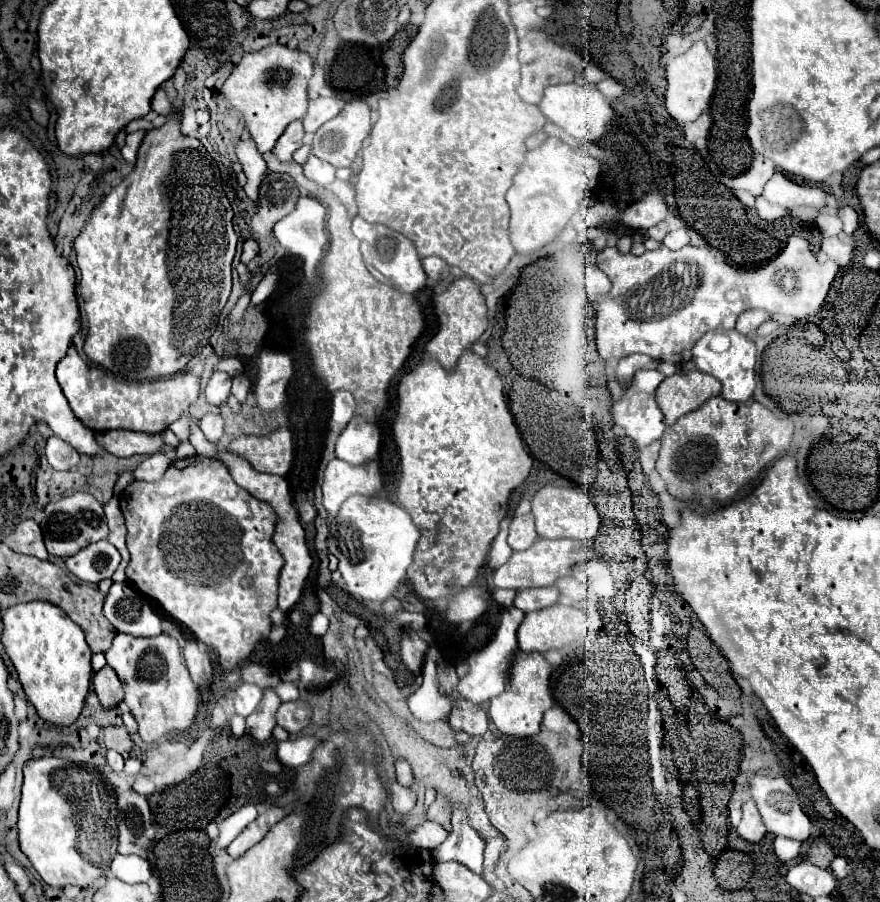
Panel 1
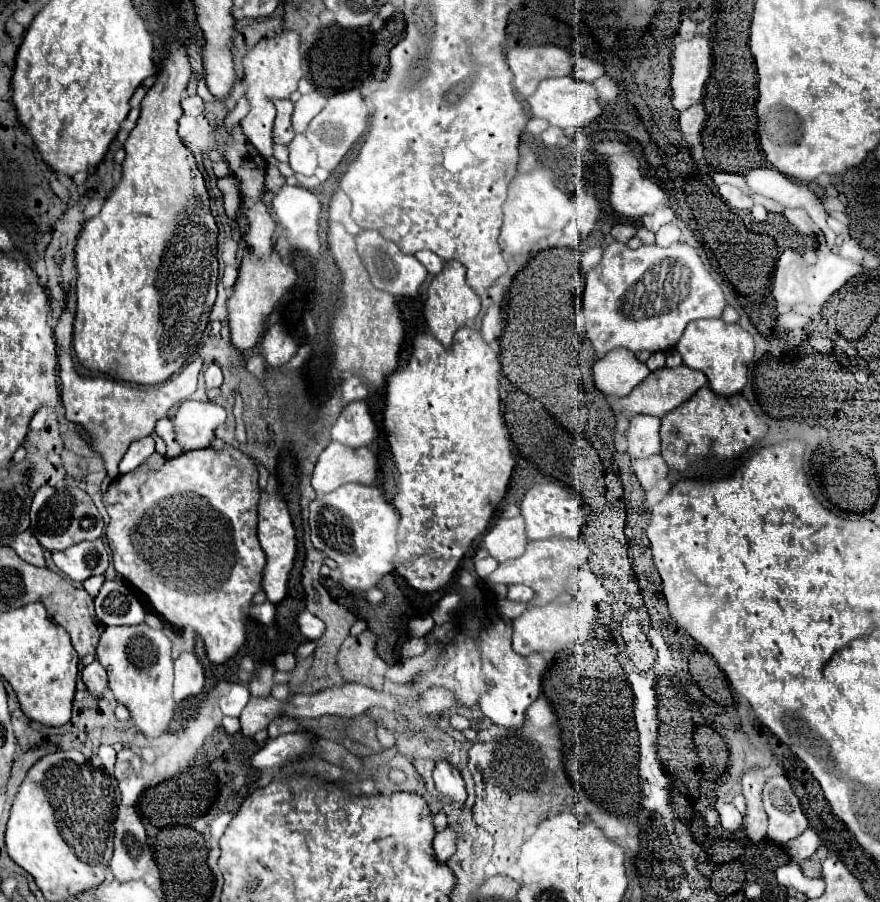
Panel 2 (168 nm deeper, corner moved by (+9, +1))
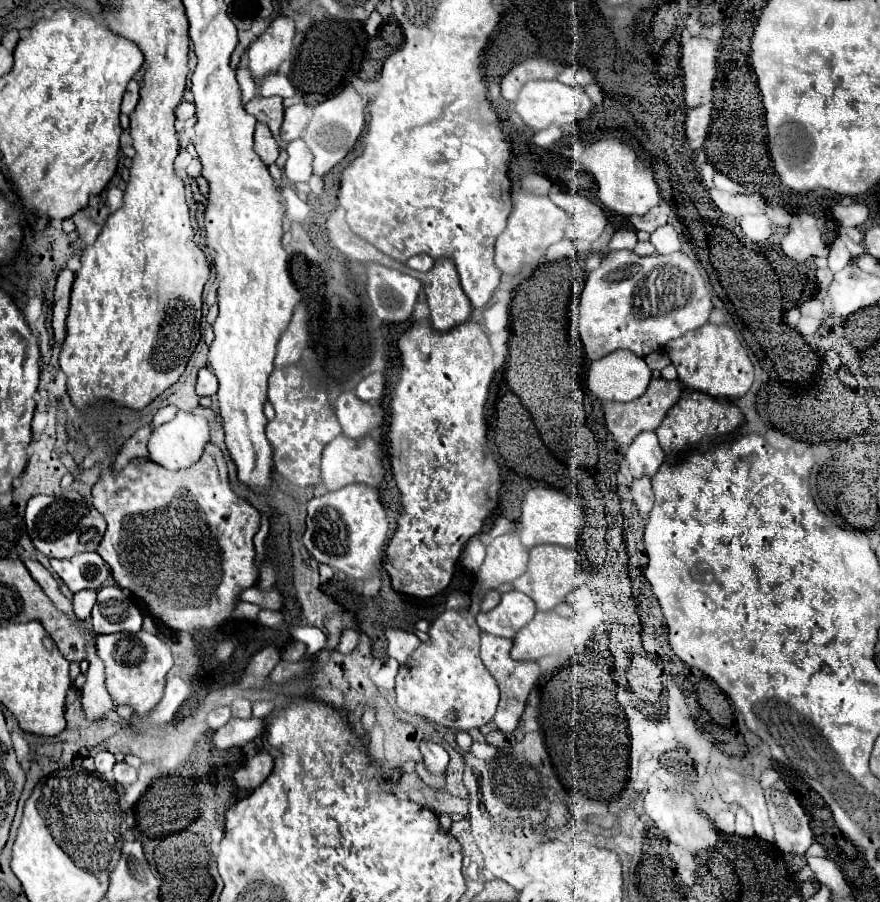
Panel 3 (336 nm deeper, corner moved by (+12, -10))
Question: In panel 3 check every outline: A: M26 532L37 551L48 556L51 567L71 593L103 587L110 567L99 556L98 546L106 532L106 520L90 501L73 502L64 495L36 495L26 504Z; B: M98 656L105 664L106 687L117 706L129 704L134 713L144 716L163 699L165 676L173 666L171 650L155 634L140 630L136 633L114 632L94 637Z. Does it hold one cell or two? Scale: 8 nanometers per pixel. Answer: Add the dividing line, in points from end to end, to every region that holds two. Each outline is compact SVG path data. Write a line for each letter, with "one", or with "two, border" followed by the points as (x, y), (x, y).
A: two, border (97, 551), (81, 552), (66, 558), (53, 557), (50, 559)
B: one

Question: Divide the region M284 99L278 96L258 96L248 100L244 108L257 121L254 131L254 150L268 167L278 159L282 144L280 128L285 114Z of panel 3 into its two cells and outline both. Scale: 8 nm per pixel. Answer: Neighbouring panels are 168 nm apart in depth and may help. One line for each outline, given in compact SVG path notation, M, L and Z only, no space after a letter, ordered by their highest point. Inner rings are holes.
M255 95L252 100L248 100L244 105L247 113L255 116L258 123L265 124L278 142L280 142L279 133L285 114L283 101L284 99L278 96Z
M256 123L254 131L254 150L257 152L261 161L268 167L278 159L281 142L273 136L273 133L263 123Z

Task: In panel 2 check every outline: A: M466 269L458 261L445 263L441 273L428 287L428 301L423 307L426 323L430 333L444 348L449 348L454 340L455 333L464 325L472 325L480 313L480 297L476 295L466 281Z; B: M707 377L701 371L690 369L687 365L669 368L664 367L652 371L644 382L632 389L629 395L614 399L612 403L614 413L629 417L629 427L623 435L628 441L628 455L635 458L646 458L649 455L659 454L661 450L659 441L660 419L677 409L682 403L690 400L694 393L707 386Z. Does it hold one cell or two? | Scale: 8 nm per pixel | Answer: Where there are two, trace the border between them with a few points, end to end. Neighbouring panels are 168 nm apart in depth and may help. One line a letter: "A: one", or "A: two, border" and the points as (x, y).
A: one
B: two, border (629, 417), (642, 413), (655, 415), (660, 418)

